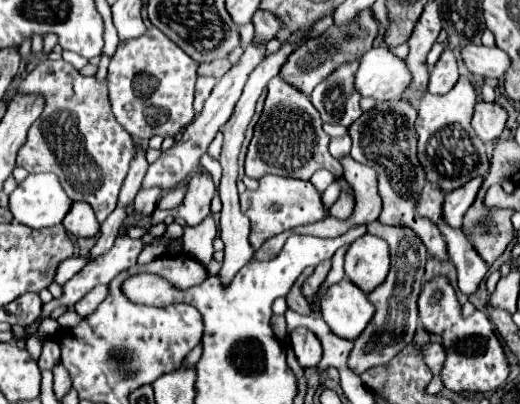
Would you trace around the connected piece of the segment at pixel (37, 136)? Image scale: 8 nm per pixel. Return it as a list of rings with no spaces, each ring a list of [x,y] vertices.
[[[46,60],[26,76],[20,90],[42,94],[46,106],[40,118],[30,126],[16,164],[30,174],[54,172],[68,198],[74,202],[88,202],[102,224],[116,208],[122,180],[128,174],[130,162],[136,158],[134,140],[112,114],[108,102],[108,78],[98,80],[96,76],[82,76],[64,60]]]

